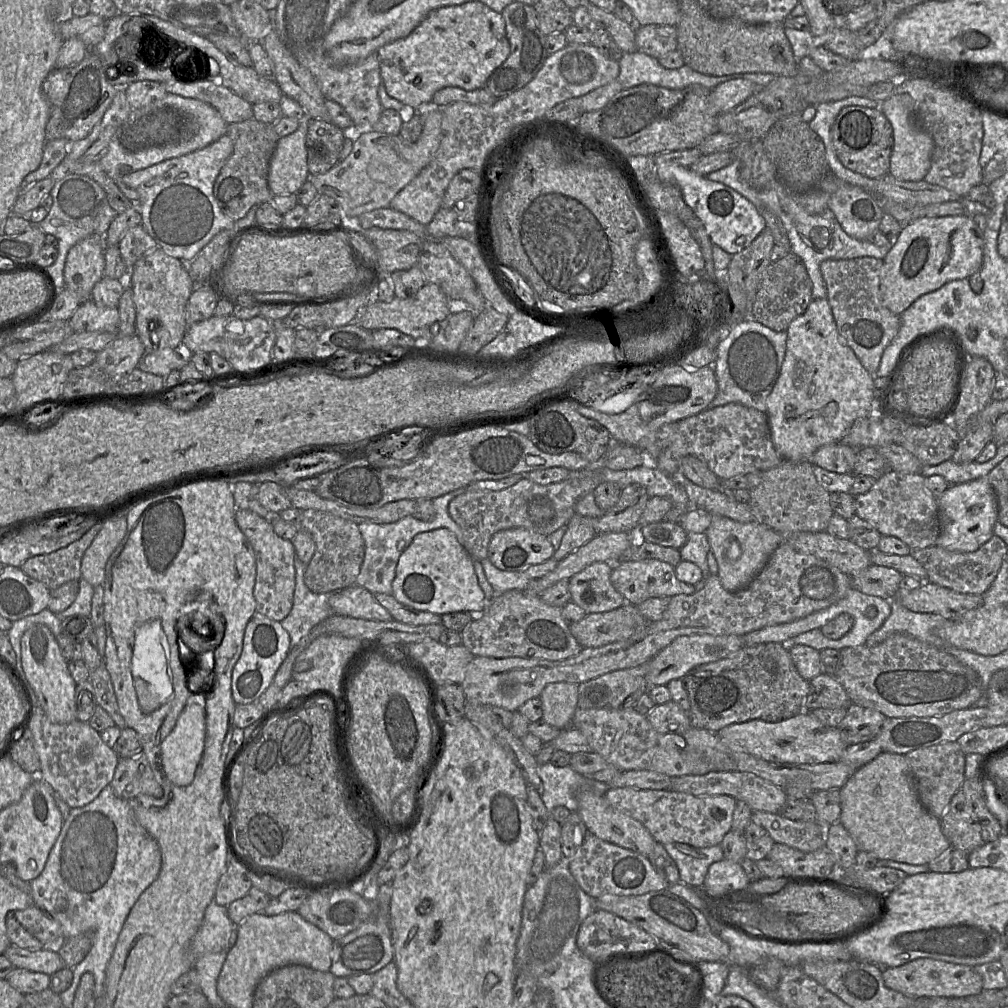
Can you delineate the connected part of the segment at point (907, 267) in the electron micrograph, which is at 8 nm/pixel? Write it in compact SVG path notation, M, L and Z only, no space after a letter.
M969 216L920 218L903 229L883 259L880 293L882 302L896 315L902 314L919 297L938 290L953 280L968 279L980 271L984 241Z

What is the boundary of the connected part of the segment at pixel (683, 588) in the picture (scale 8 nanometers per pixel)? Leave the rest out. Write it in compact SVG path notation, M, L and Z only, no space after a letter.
M651 558L619 561L612 567L610 580L625 601L634 605L638 605L653 597L673 597L680 594L690 595L704 586L704 578L693 585L682 582L677 579L674 567L671 564Z

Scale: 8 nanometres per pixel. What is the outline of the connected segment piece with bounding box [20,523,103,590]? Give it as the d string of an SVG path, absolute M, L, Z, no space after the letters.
M96 523L79 540L49 554L40 554L27 559L21 570L28 576L54 590L69 581L79 581L81 561L85 551L101 530L103 523Z

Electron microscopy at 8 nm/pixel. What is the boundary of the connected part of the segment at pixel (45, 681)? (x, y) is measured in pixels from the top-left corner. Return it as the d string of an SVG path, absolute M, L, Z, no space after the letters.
M34 624L24 632L21 638L21 662L23 678L32 692L34 708L39 706L45 716L54 723L66 724L77 720L77 683L69 672L68 662L62 656L56 637L48 627Z

